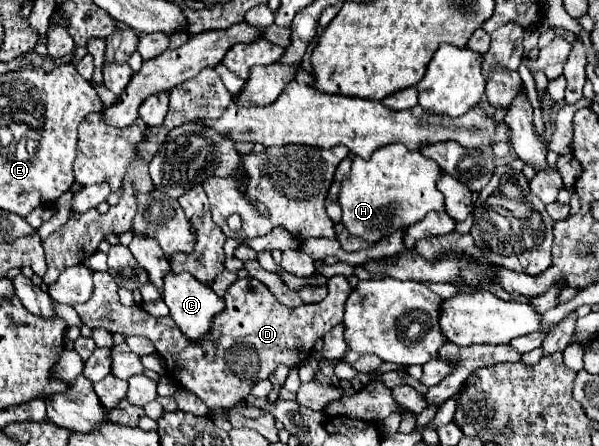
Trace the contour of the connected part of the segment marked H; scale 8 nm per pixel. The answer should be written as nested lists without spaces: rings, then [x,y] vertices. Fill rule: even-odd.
[[[400,143],[378,148],[368,160],[356,156],[338,198],[342,222],[352,236],[378,242],[396,230],[420,222],[428,212],[444,210],[442,192],[436,188],[438,178],[442,178],[442,168],[434,160],[426,158],[422,152],[406,150]]]

